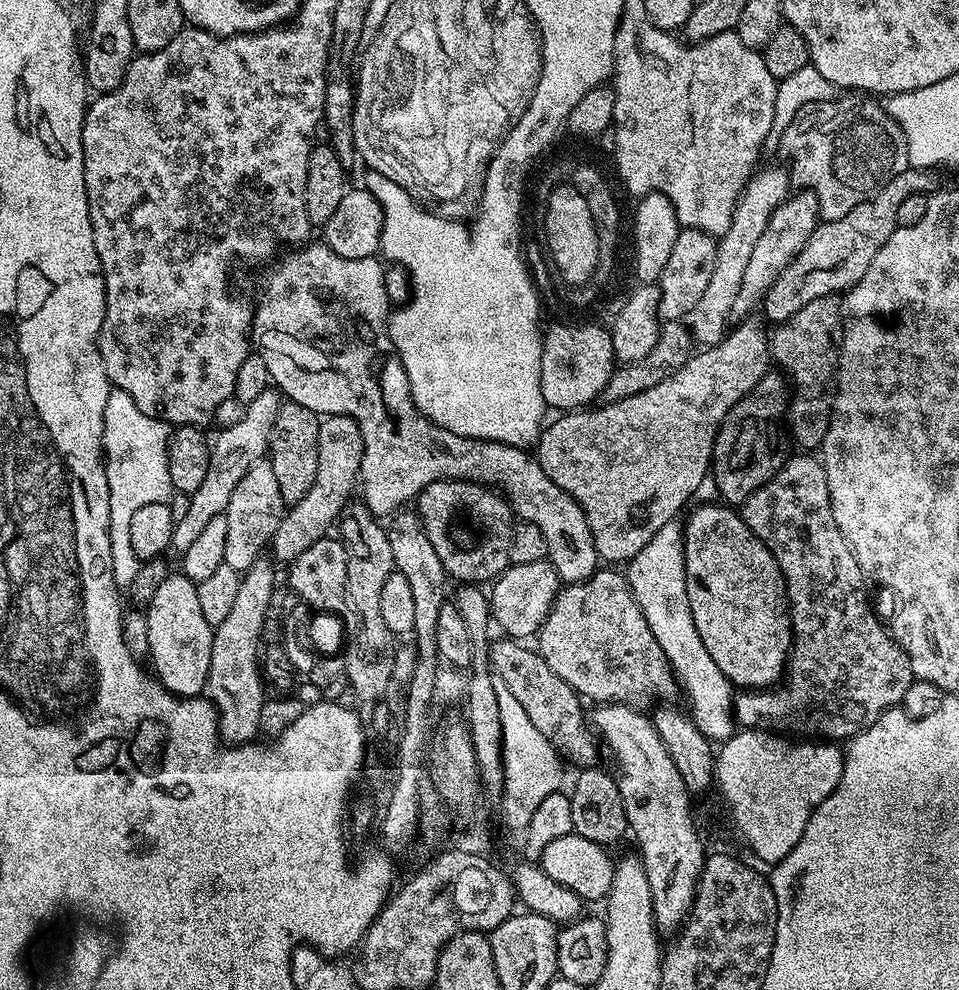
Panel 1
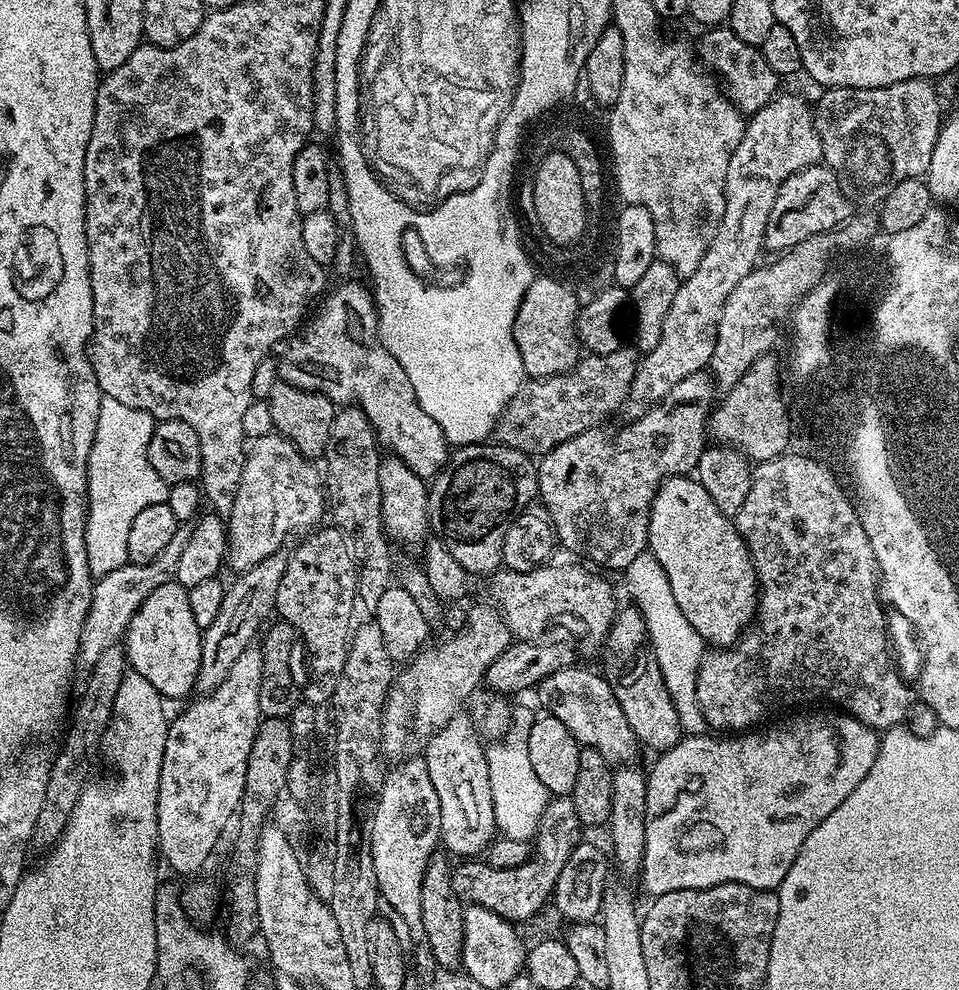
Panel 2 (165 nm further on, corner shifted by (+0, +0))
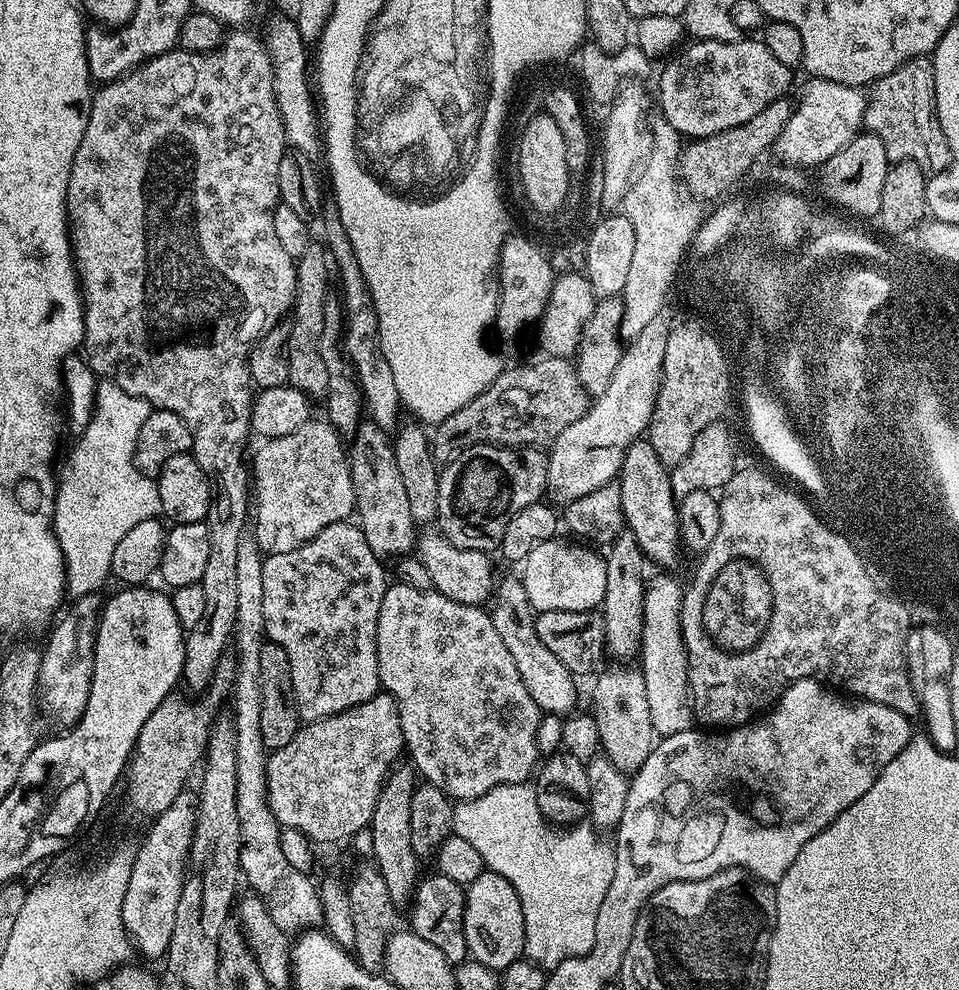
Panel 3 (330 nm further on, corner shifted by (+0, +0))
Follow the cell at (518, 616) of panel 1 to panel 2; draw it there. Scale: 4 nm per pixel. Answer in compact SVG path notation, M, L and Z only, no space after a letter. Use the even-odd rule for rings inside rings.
M480 604L477 608L469 607L462 627L455 634L449 635L449 640L444 641L437 648L425 647L417 652L410 662L401 667L404 668L401 672L399 669L398 675L392 681L392 688L388 691L388 704L391 706L384 711L384 739L382 744L387 755L389 752L392 756L398 756L396 758L403 757L405 755L403 752L412 744L412 732L416 736L428 738L439 728L444 728L446 722L450 722L450 718L457 715L458 709L461 709L458 707L463 704L464 700L471 698L472 691L478 686L481 687L490 662L494 662L494 658L498 658L498 654L502 654L502 650L506 650L514 643L512 631L509 630L504 617L495 607L485 604Z

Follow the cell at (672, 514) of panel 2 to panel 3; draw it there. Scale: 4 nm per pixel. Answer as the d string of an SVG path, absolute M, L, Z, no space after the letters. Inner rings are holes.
M646 438L635 442L624 451L624 460L620 463L620 475L618 487L622 498L622 510L624 511L624 523L627 531L634 534L638 546L642 546L645 557L656 564L661 564L661 569L672 570L672 567L680 560L682 545L680 543L680 521L678 519L678 504L672 494L672 478L669 469L658 458L652 444Z

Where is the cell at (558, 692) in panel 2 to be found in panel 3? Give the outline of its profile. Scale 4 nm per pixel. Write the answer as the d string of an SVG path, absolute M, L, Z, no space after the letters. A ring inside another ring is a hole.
M515 574L506 577L501 584L499 581L494 588L494 600L495 596L496 605L490 608L494 630L498 630L506 650L510 650L510 658L514 658L514 666L518 666L518 674L522 674L522 682L526 682L526 690L530 690L530 698L534 698L541 713L571 713L577 707L575 706L577 681L572 672L566 670L566 666L562 666L562 662L554 658L554 654L546 650L546 646L542 646L536 633L535 619L524 613L529 605L521 577Z

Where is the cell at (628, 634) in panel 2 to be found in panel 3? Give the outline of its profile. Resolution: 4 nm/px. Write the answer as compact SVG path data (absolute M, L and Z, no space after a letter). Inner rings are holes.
M630 531L620 533L618 539L612 541L606 548L606 592L602 605L602 615L606 626L606 642L604 643L607 655L613 661L628 662L640 650L640 635L644 625L644 589L646 575L644 576L646 557L642 546Z

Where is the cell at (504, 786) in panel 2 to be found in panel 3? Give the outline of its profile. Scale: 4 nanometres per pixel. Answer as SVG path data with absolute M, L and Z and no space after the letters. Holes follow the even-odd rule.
M531 783L500 784L476 800L457 803L452 810L452 831L458 838L470 842L482 856L485 869L510 882L521 899L525 918L523 955L533 964L551 970L575 956L586 956L594 946L594 926L598 910L610 890L616 865L615 851L596 852L597 829L591 823L556 827L544 819L536 801L536 789Z

